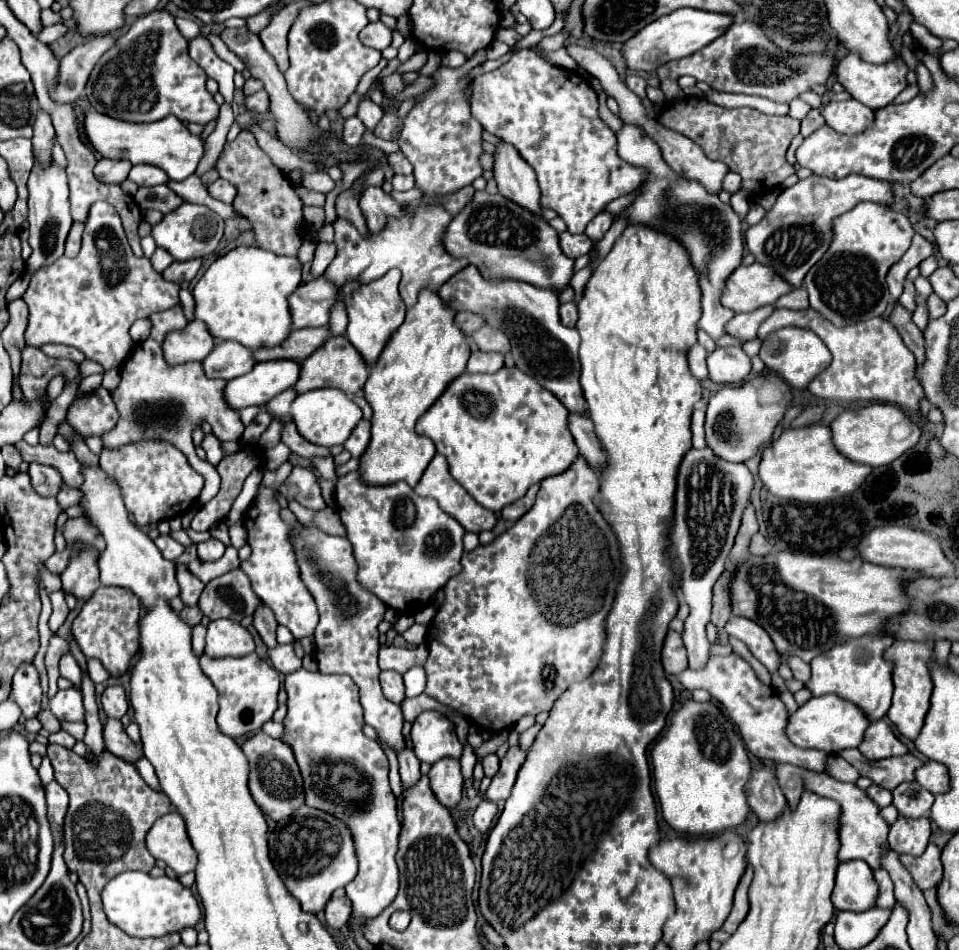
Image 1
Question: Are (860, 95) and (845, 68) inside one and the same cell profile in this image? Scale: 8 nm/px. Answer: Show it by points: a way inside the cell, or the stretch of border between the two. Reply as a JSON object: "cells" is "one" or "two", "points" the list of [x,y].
{"cells":"one","points":[[854,82]]}

